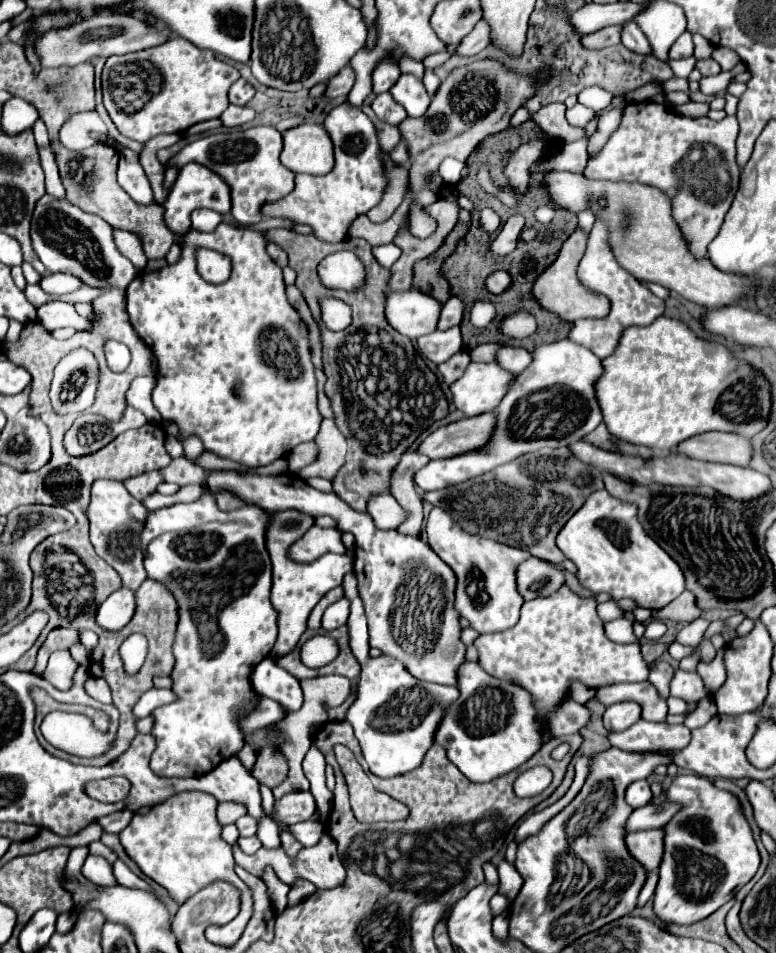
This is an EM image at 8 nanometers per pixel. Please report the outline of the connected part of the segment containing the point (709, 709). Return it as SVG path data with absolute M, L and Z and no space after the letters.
M706 696L704 700L698 702L698 708L688 714L688 718L684 720L684 724L688 724L688 728L694 730L694 728L704 726L704 724L706 724L710 718L714 718L714 716L716 716L714 698L712 698L712 696Z

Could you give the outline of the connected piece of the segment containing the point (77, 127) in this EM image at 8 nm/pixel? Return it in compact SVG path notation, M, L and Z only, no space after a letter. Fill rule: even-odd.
M78 112L68 118L60 128L60 142L64 144L64 148L74 152L80 152L106 140L108 130L96 112ZM94 134L100 134L100 138L94 138Z

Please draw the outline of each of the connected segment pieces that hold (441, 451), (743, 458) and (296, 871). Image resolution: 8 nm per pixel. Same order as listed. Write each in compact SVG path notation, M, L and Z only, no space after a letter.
M486 412L440 426L416 448L416 452L434 460L434 458L450 458L468 450L482 448L494 430L496 418L492 414L494 412Z
M704 432L680 442L674 450L682 456L692 456L694 460L708 460L720 464L748 466L752 448L748 438L728 432Z
M329 834L322 836L320 844L316 844L316 848L302 848L302 850L298 852L296 860L292 860L292 862L290 862L290 858L284 854L282 848L278 848L278 850L260 848L256 854L248 856L248 854L244 854L244 852L240 850L238 844L234 844L234 846L232 846L232 852L234 852L236 864L238 864L238 866L244 866L250 874L260 876L262 870L264 870L264 866L270 864L270 866L274 868L274 872L278 874L278 878L280 878L282 882L286 882L286 884L292 884L294 880L304 878L304 880L310 880L318 890L328 890L328 888L336 888L338 884L342 884L342 882L344 882L344 876L346 876L344 866L342 866L342 860L340 860L338 854L336 854L336 842L332 840L332 836Z

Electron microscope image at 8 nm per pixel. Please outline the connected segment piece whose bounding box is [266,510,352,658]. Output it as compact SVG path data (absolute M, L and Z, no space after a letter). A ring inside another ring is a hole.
M282 510L282 512L272 512L270 514L270 524L266 528L266 548L268 548L270 560L272 560L272 598L270 600L280 614L278 616L278 640L272 648L274 658L286 656L288 652L292 652L292 648L296 648L300 636L306 630L306 620L308 620L308 614L312 612L312 608L318 604L318 600L328 590L340 586L342 576L352 570L352 558L342 556L342 554L320 556L314 564L294 564L286 558L286 552L288 552L290 544L294 544L294 540L302 538L312 526L314 526L314 518L304 514L304 512ZM290 520L302 522L302 530L282 530L282 526Z

